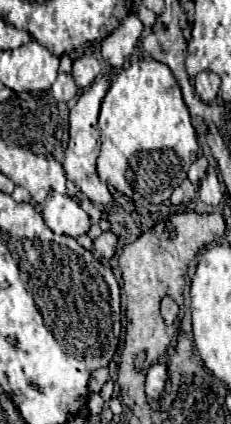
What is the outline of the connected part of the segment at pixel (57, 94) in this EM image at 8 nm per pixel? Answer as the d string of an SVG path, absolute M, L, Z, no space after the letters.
M58 73L58 79L54 81L54 85L52 85L50 91L52 91L52 95L54 95L56 101L68 103L78 93L78 87L76 87L76 83L74 83L74 79L72 79L70 73Z

